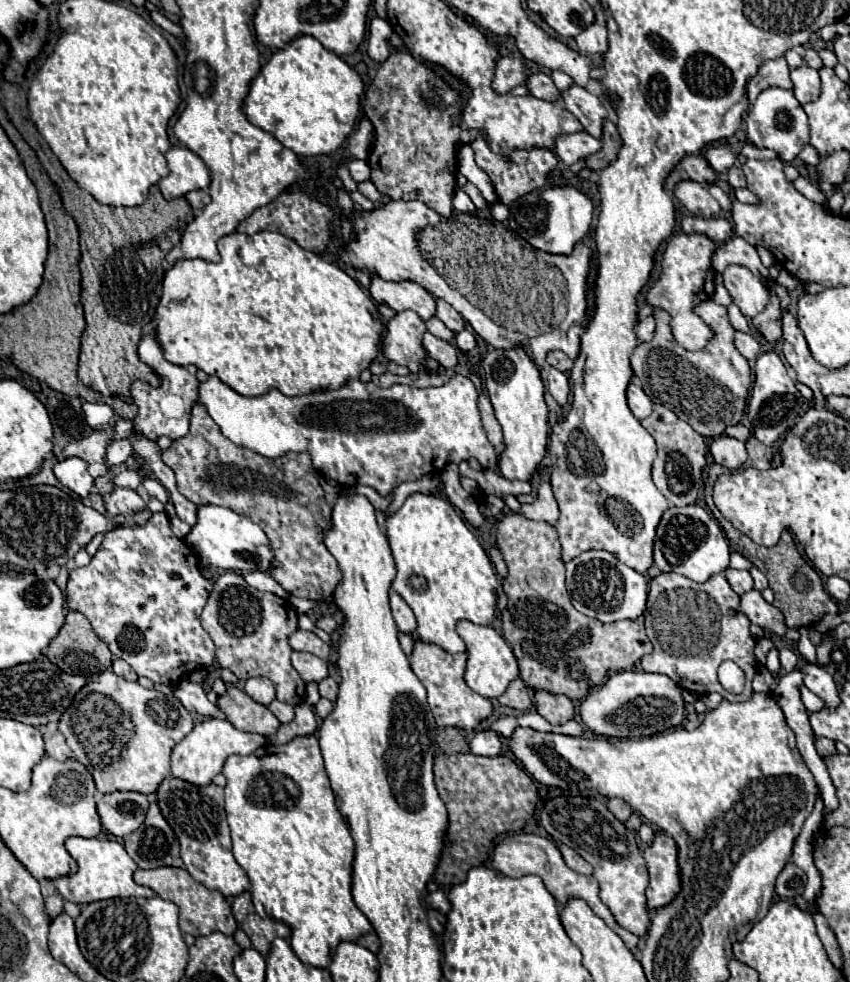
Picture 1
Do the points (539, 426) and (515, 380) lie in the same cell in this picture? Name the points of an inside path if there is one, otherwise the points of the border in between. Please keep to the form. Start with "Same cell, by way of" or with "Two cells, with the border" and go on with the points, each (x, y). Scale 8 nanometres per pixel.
Same cell, by way of (534, 429)

